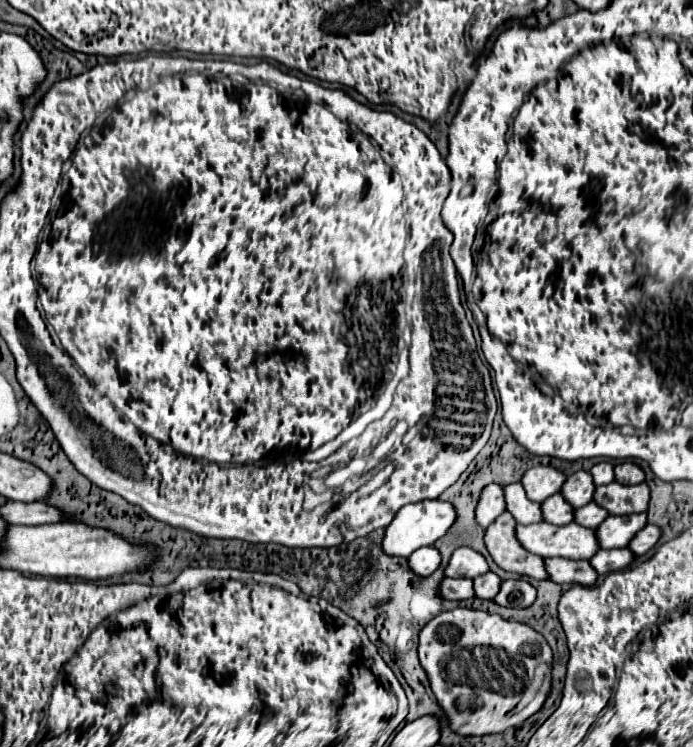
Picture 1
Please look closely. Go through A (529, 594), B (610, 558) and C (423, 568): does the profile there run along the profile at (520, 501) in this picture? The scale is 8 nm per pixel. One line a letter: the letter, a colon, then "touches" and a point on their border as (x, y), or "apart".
A: apart
B: apart
C: apart

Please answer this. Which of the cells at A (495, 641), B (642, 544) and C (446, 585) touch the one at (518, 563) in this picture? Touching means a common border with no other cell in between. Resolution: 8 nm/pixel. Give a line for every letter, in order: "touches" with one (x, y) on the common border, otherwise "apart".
A: apart
B: apart
C: apart

